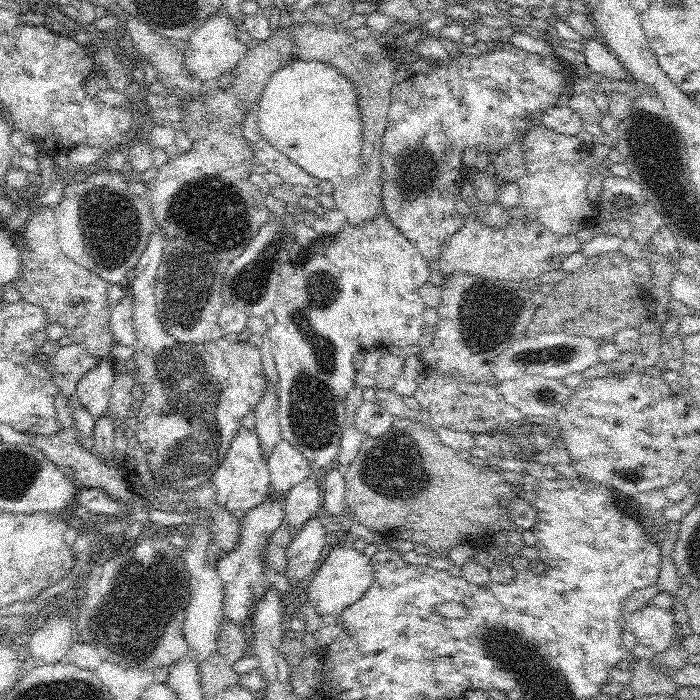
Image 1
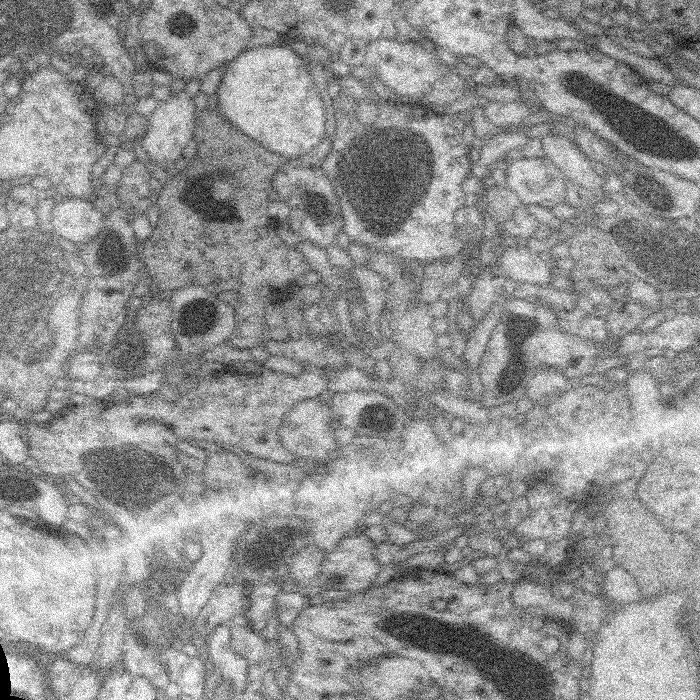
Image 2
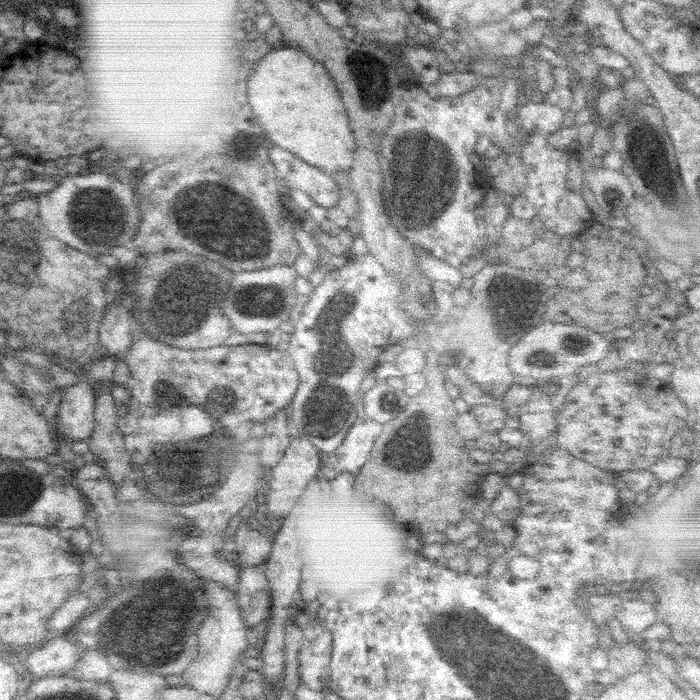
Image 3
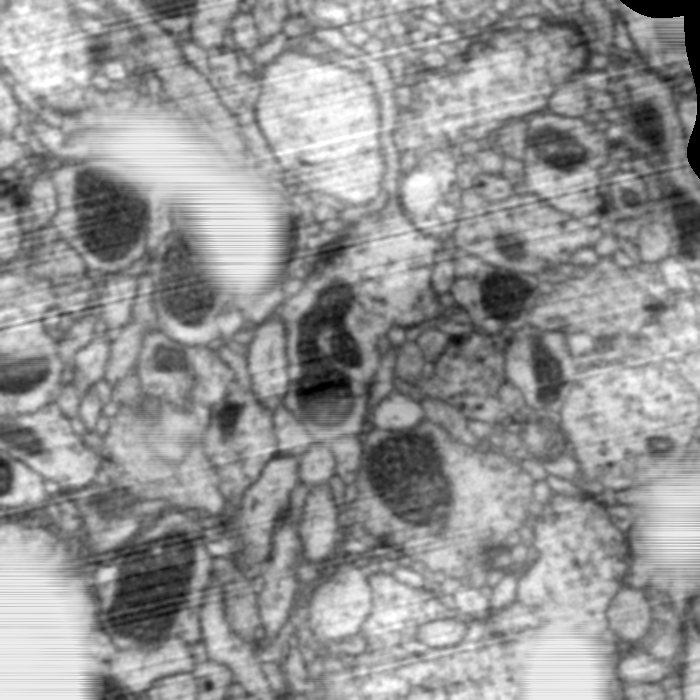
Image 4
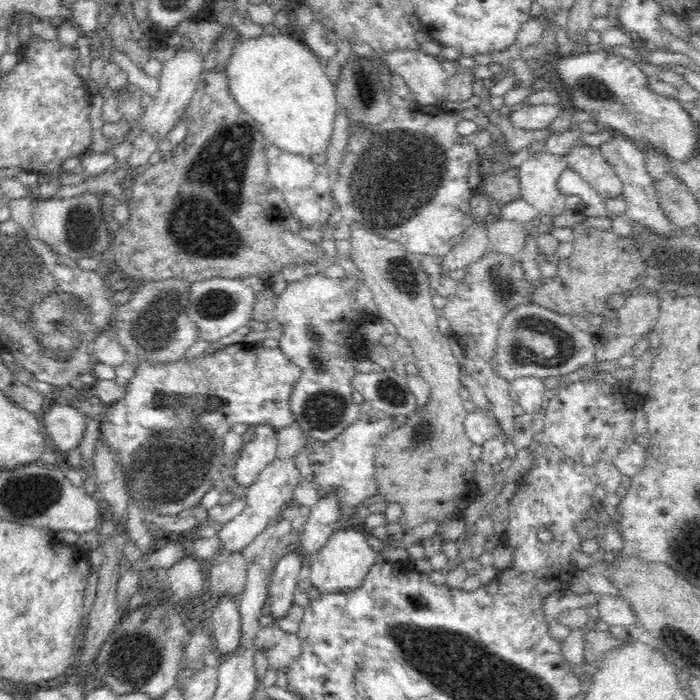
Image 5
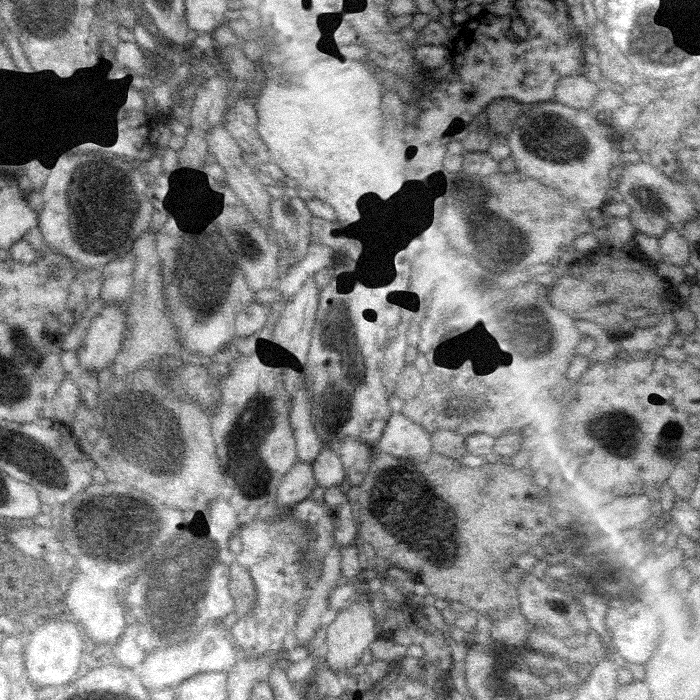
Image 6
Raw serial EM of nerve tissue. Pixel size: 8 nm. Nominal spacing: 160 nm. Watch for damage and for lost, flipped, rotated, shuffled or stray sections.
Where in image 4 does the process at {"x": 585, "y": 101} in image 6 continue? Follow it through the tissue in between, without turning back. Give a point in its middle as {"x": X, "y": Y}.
{"x": 570, "y": 100}

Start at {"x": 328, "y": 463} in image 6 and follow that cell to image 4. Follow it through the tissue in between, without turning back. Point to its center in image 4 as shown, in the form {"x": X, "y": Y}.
{"x": 316, "y": 469}

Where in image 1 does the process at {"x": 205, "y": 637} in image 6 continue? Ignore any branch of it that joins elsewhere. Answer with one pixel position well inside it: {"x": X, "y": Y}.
{"x": 126, "y": 686}

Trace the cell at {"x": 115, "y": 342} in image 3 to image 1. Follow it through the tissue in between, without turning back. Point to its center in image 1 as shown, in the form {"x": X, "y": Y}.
{"x": 122, "y": 323}

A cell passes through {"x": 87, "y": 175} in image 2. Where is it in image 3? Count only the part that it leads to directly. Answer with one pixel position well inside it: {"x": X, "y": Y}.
{"x": 38, "y": 107}

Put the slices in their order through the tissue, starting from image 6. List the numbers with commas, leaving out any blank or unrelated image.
6, 4, 1, 3, 5, 2

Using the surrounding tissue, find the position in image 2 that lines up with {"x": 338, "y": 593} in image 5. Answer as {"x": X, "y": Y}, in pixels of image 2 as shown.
{"x": 345, "y": 598}

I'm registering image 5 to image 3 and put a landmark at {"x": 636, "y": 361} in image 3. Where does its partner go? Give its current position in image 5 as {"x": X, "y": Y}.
{"x": 617, "y": 359}

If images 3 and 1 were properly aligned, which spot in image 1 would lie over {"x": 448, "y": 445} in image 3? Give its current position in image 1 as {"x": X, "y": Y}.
{"x": 438, "y": 457}

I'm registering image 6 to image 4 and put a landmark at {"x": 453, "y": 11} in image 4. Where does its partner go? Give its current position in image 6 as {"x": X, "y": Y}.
{"x": 446, "y": 7}

